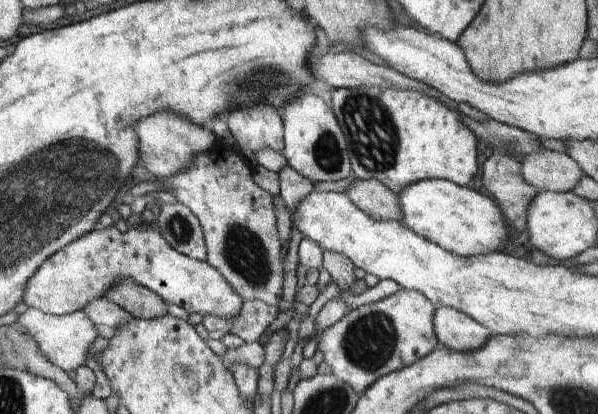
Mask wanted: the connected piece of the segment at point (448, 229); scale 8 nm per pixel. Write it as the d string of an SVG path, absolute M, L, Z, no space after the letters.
M427 179L406 186L397 196L404 214L401 222L409 230L459 257L507 252L506 246L514 241L500 206L479 191L445 179Z

